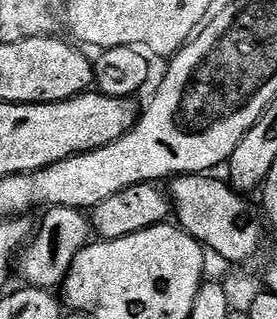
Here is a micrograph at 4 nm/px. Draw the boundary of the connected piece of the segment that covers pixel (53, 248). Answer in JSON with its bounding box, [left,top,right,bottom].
[17,207,93,291]

